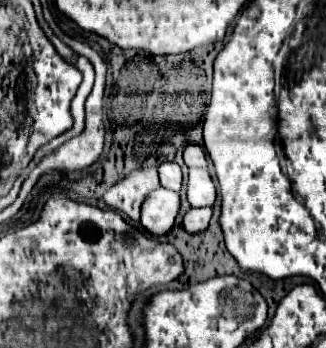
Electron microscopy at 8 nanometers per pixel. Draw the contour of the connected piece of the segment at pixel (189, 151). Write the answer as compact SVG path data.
M196 144L185 147L184 162L186 166L200 166L200 168L208 166L204 150L200 146L196 146Z

